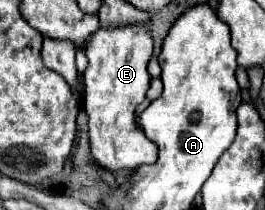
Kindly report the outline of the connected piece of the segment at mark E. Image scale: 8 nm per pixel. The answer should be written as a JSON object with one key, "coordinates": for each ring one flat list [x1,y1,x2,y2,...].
{"coordinates":[[123,26,113,30,99,28,91,36,85,54,89,66,83,74,85,112,89,116,91,156,103,170,133,172,139,166,157,162,157,144,151,142,137,124,135,108,145,100,151,76,147,62,153,52,153,38,145,26]]}

